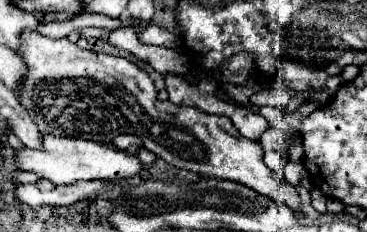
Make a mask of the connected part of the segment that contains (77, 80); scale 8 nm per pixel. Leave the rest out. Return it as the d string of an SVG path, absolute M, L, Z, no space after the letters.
M28 28L20 32L20 46L16 52L28 70L16 96L20 106L24 106L30 118L36 122L40 134L84 138L94 142L112 142L118 134L136 134L142 138L144 146L150 152L154 152L158 158L166 160L168 164L176 168L186 168L202 176L244 184L252 188L254 192L264 194L272 198L274 202L288 206L298 216L302 216L302 204L300 204L296 188L290 186L284 180L284 176L272 174L272 170L268 170L268 166L262 162L262 146L258 142L254 144L254 140L244 138L226 116L212 116L212 114L200 112L198 108L174 106L172 102L160 102L156 98L156 88L152 78L130 60L120 56L108 56L108 54L82 50L76 44L72 44L68 38L52 40L42 36L38 30L28 30Z

